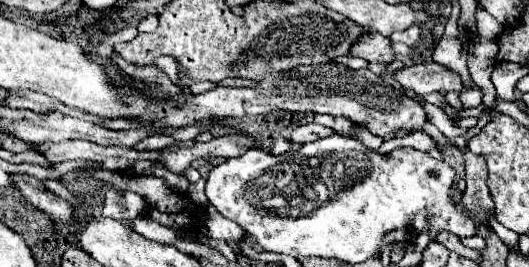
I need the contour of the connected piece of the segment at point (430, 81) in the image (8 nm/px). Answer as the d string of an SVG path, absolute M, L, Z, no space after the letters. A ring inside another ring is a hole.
M435 61L415 63L411 67L403 67L403 69L395 71L395 81L403 89L411 89L417 95L433 93L433 91L439 91L439 89L463 91L461 77L453 69L443 67Z

